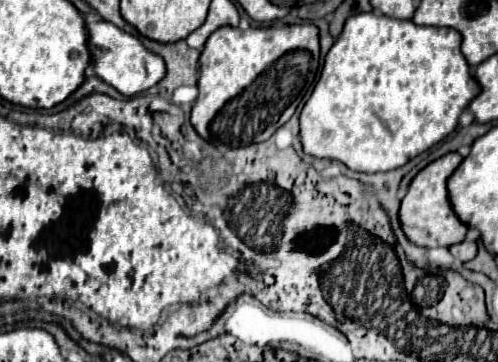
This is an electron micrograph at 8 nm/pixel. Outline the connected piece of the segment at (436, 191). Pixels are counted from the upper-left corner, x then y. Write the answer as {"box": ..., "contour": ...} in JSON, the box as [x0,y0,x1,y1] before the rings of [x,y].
{"box":[400,153,468,247],"contour":[[[448,153],[436,161],[432,161],[428,167],[424,167],[410,183],[410,189],[406,197],[402,199],[400,207],[400,221],[406,237],[420,245],[420,247],[450,247],[454,243],[464,241],[468,225],[462,223],[448,199],[448,177],[454,173],[454,169],[462,163],[462,155]]]}

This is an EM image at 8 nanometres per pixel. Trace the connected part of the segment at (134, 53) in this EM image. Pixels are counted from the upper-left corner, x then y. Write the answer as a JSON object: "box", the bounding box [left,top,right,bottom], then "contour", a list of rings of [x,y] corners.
{"box":[88,21,166,97],"contour":[[[102,21],[102,23],[92,23],[88,25],[88,45],[90,45],[90,53],[92,53],[92,67],[96,71],[96,75],[110,83],[114,89],[118,89],[122,95],[126,97],[134,97],[150,87],[154,87],[160,79],[164,79],[166,75],[166,63],[160,55],[148,51],[140,39],[136,39],[134,35],[118,29],[116,25]]]}

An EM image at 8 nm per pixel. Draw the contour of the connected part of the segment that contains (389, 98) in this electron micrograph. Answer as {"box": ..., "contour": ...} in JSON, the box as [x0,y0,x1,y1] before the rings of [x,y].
{"box":[300,13,480,173],"contour":[[[358,13],[358,15],[352,15],[346,21],[346,25],[344,25],[342,35],[336,39],[336,43],[328,51],[320,81],[316,83],[310,99],[306,101],[306,105],[304,105],[302,113],[300,113],[300,139],[302,139],[302,145],[304,145],[304,153],[314,155],[318,159],[338,159],[346,167],[350,167],[352,171],[378,173],[378,171],[390,171],[390,169],[402,167],[412,157],[420,155],[422,151],[426,151],[432,145],[436,145],[442,139],[446,139],[456,129],[460,113],[480,93],[480,85],[474,79],[474,75],[470,75],[470,65],[468,65],[466,57],[460,51],[460,43],[462,43],[462,35],[456,29],[450,29],[450,27],[420,27],[420,25],[416,25],[412,21],[400,21],[400,19],[394,19],[394,17],[380,15],[380,13]]]}

